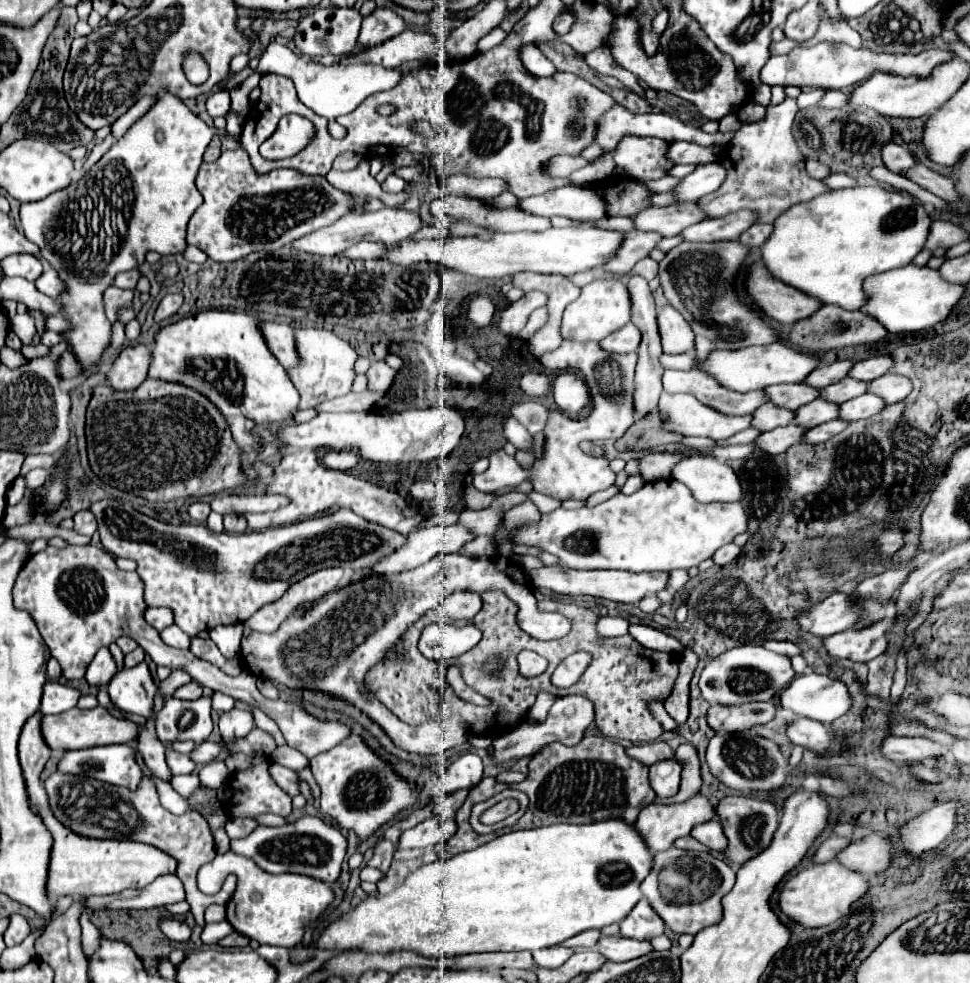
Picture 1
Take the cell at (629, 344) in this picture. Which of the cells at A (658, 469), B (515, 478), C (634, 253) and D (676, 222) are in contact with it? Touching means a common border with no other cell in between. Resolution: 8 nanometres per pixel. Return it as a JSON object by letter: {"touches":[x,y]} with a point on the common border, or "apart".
{"A":"apart","B":{"touches":[613,353]},"C":"apart","D":"apart"}

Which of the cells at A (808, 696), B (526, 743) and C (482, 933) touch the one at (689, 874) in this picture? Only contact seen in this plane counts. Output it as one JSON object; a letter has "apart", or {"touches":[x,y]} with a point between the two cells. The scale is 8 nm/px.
{"A":"apart","B":"apart","C":{"touches":[645,876]}}

